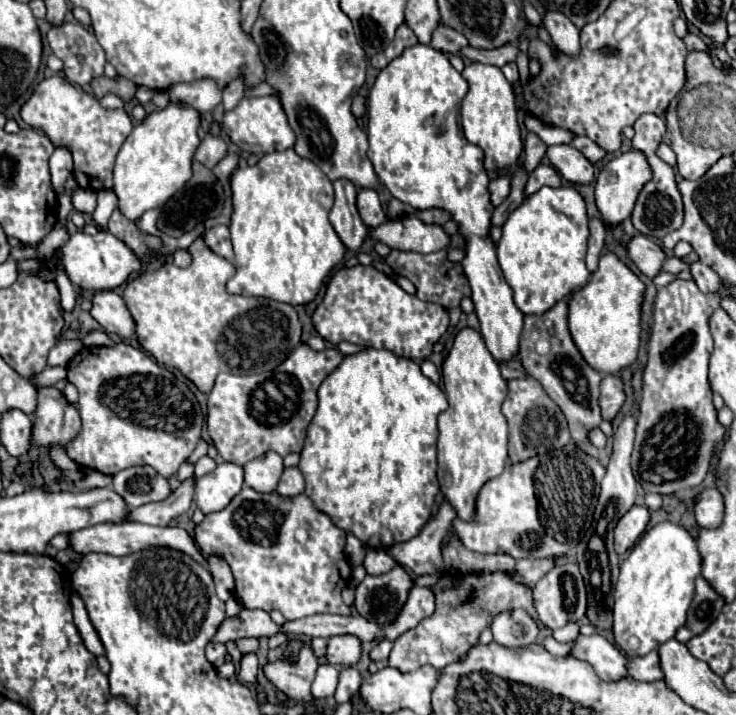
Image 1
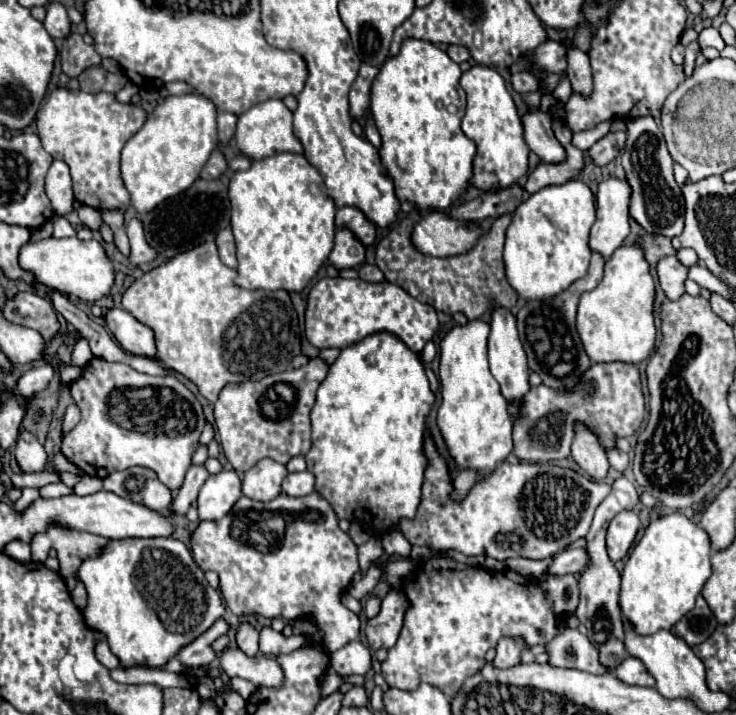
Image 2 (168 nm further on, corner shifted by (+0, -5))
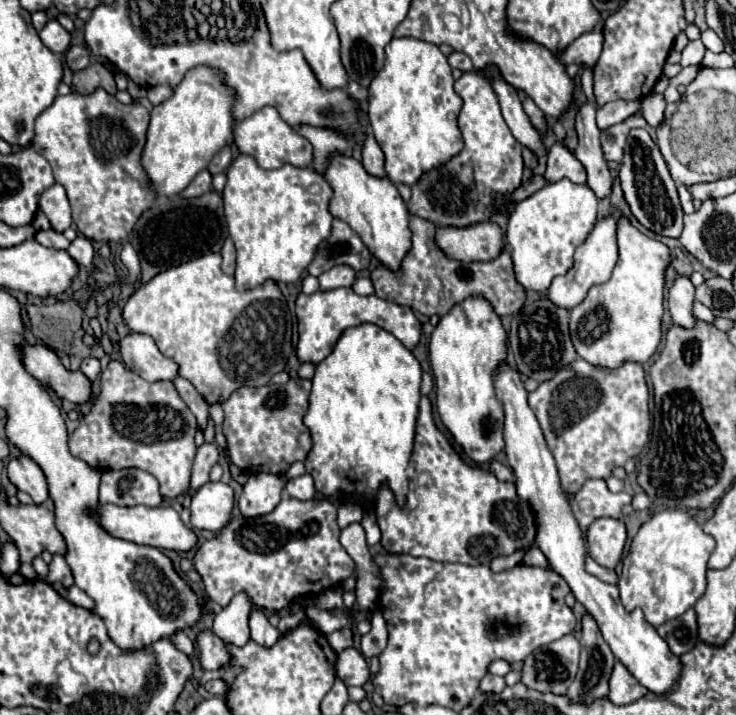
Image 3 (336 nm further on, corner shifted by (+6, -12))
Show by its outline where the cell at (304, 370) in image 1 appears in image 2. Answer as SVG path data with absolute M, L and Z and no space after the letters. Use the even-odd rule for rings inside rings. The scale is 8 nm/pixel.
M319 357L309 359L307 365L299 369L289 369L279 375L265 377L263 381L247 381L225 385L215 403L215 425L221 437L223 453L235 471L245 473L259 459L275 459L277 463L287 463L295 455L305 455L311 449L311 421L309 411L315 405L315 391L329 371ZM285 383L293 399L285 401L281 395L273 393L275 385ZM271 387L271 389L269 389ZM261 445L261 451L259 451Z

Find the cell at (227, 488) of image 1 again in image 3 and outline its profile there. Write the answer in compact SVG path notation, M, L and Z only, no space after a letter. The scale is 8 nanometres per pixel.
M207 482L191 500L191 527L214 533L220 531L231 520L234 503L233 488L229 484Z

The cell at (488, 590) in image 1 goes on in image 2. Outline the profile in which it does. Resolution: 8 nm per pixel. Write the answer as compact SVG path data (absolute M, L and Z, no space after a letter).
M435 555L425 561L405 583L403 593L409 599L409 609L405 611L403 629L399 633L397 643L389 649L387 659L381 663L383 677L389 687L397 687L401 691L413 691L419 683L429 683L439 687L449 699L459 693L463 681L487 663L485 653L487 649L495 647L499 637L519 637L529 647L549 643L561 627L565 627L565 619L559 619L553 613L553 603L547 599L541 585L525 577L517 571L503 569L499 573L491 573L483 567L471 567L465 563L455 561L449 555Z

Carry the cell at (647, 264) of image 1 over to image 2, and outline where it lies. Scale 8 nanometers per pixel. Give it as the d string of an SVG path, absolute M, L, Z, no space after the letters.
M665 257L657 263L657 275L667 299L677 301L685 293L687 267L677 257Z

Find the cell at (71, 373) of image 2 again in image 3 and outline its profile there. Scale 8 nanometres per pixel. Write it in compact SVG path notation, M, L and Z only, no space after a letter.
M25 342L21 346L21 354L25 370L33 378L47 384L59 398L69 400L73 404L83 404L89 400L91 396L91 382L87 382L89 378L79 370L75 372L67 370L51 348L47 348L45 344Z

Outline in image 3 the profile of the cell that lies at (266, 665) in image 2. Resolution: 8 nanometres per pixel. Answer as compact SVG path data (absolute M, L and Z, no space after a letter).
M209 630L199 634L197 650L199 650L199 660L201 660L203 670L221 670L231 664L231 654L227 646L223 644L219 636L215 636Z

